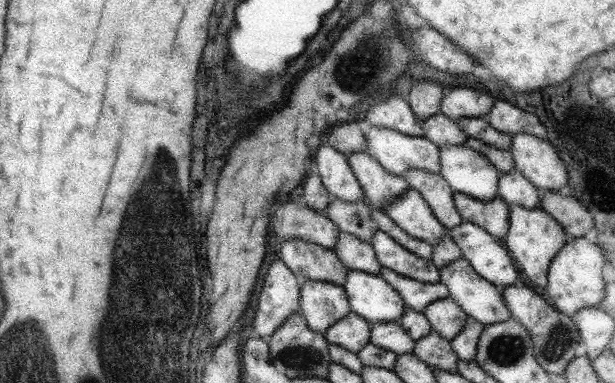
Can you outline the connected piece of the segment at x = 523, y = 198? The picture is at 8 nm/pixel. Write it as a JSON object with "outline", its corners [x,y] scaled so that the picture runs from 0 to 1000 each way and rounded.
{"outline":[[[833,444],[810,460],[810,514],[824,535],[865,546],[876,533],[878,496],[872,493],[846,449]]]}

